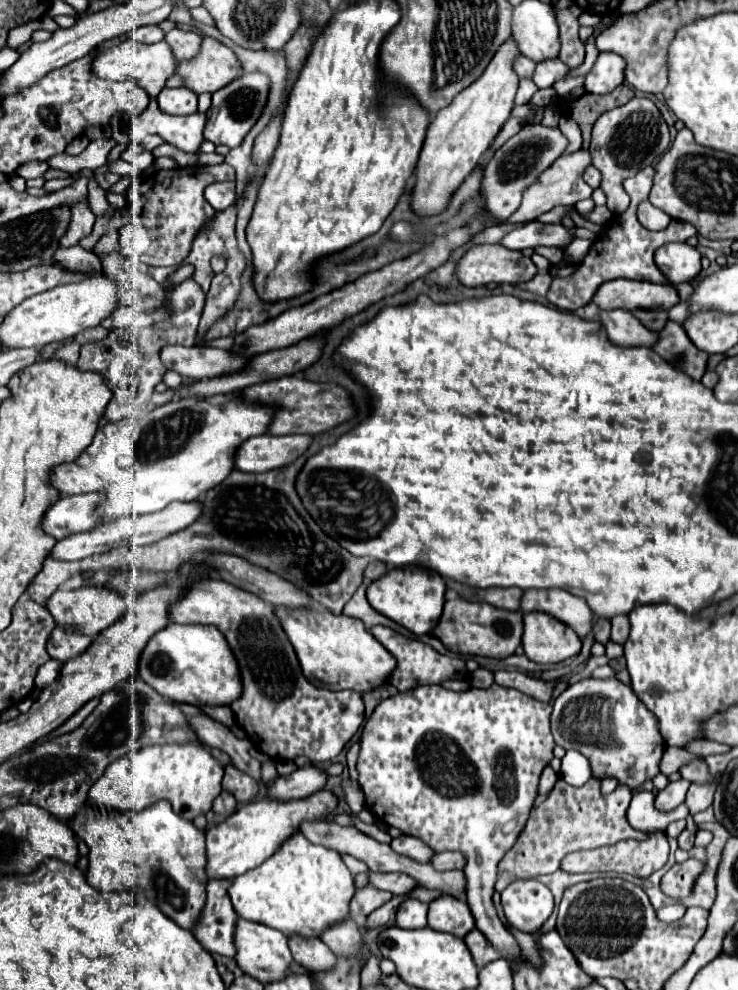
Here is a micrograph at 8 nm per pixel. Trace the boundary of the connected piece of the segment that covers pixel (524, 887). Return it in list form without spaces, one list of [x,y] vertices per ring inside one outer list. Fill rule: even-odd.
[[[516,879],[502,891],[502,909],[506,919],[526,933],[538,931],[550,917],[552,907],[552,891],[536,879]]]

